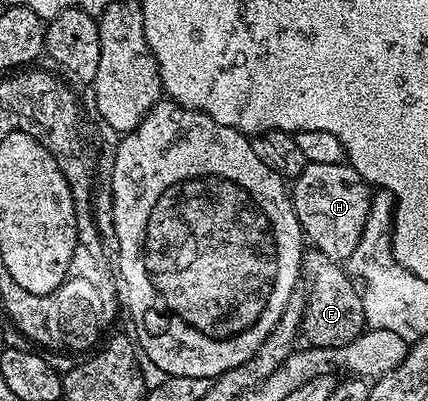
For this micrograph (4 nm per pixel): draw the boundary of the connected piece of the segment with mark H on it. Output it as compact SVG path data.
M317 162L305 166L303 173L294 177L289 188L291 204L303 227L304 237L313 243L314 251L325 254L336 262L350 261L353 250L363 243L363 232L371 209L372 185L350 162L326 164Z

